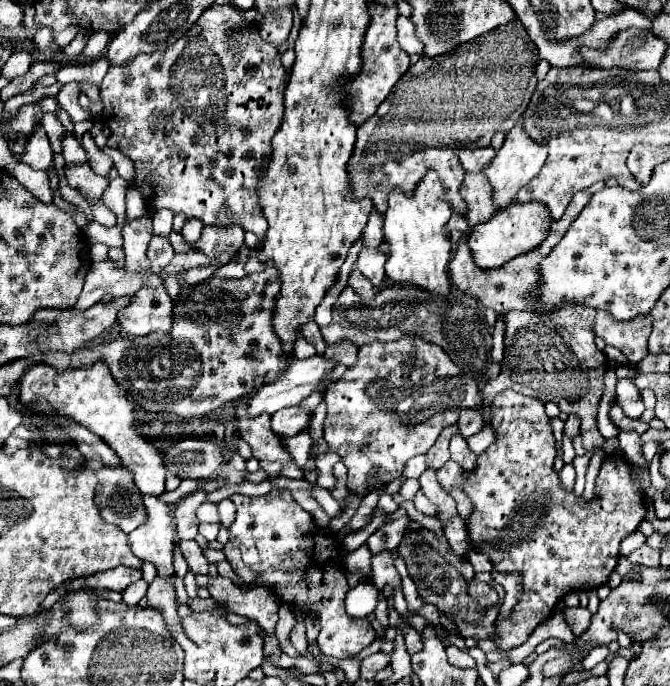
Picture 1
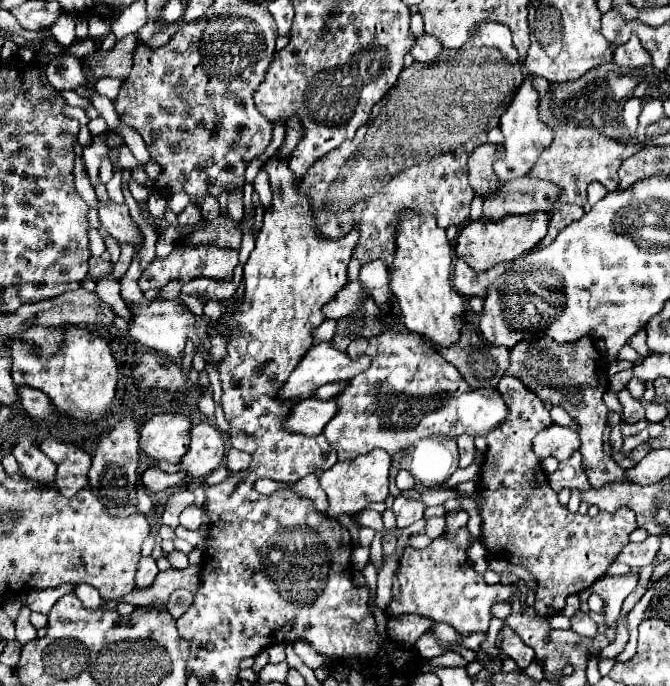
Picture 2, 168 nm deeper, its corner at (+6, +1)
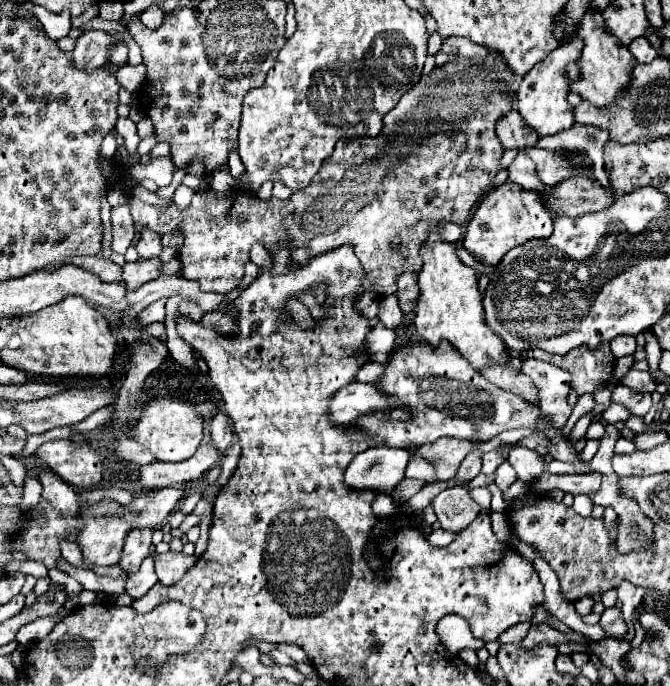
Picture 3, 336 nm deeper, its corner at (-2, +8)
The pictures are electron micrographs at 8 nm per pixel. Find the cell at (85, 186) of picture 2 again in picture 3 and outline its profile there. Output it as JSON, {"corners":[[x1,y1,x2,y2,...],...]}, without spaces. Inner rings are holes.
{"corners":[[118,205,112,207,112,233,114,233,114,241,112,241,112,251,124,255,126,249,130,247,132,239,134,239,134,221,130,215,128,205]]}

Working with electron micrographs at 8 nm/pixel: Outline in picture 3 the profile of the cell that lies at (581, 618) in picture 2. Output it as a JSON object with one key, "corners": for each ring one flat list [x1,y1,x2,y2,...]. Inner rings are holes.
{"corners":[[616,607,604,609,604,613,600,615,600,625,608,633,608,637,614,637,614,639,620,639,620,637,624,637,628,633,628,627,626,627,626,623,622,619,622,613]]}

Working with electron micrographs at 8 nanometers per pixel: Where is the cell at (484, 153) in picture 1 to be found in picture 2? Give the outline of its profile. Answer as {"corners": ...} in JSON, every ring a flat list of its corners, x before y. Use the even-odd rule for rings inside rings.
{"corners":[[482,144,468,156,468,168,470,168,468,180,476,194,492,196,492,192,500,190,500,180,496,180,494,168,492,168,498,150,500,150,500,146]]}

